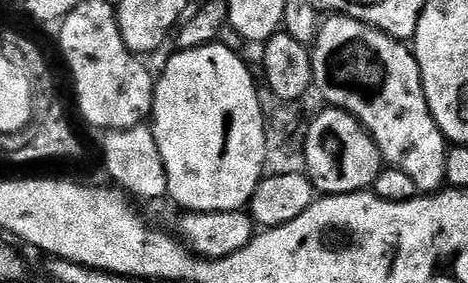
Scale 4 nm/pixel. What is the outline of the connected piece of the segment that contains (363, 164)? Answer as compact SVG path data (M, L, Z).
M332 107L322 110L313 122L308 122L305 130L305 173L309 182L321 195L372 190L383 168L383 158L372 135L357 122L353 114Z

